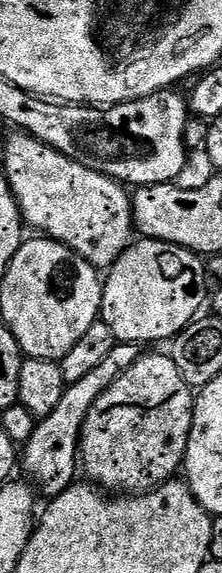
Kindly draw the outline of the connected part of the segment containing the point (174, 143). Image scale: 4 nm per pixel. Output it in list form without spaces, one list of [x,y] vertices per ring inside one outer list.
[[[173,88],[160,90],[158,94],[148,94],[145,98],[134,98],[132,102],[120,102],[118,106],[108,108],[67,104],[65,114],[53,122],[53,130],[37,126],[37,134],[45,134],[45,145],[55,148],[63,156],[130,187],[176,183],[185,170],[185,129],[191,119],[190,103],[184,97],[181,99],[177,92]]]

